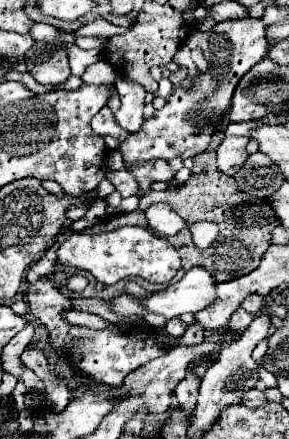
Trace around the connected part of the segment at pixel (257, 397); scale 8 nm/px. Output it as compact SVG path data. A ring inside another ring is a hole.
M251 388L251 390L243 392L243 404L249 406L249 408L259 408L259 406L265 404L265 400L267 400L265 394L261 390L257 390L257 388Z

